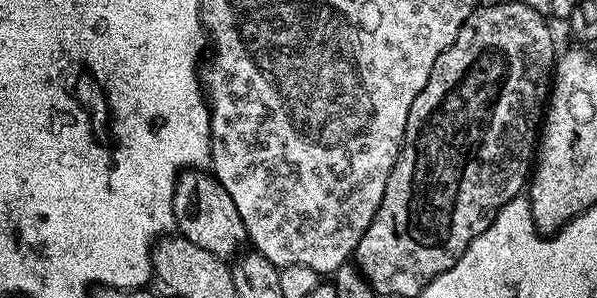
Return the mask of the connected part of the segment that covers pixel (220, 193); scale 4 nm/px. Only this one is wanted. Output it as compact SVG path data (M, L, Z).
M188 169L179 176L178 183L174 187L174 221L182 237L192 241L200 249L208 250L217 258L230 261L242 246L247 246L246 226L240 217L240 209L236 209L236 201L232 201L232 197L228 195L228 189L213 174L205 175L206 173L202 169Z

